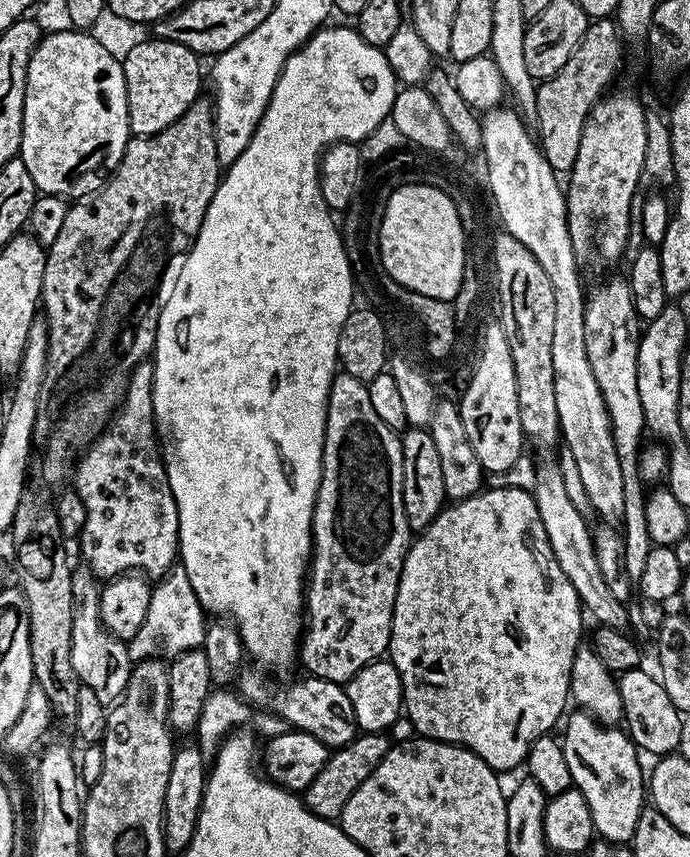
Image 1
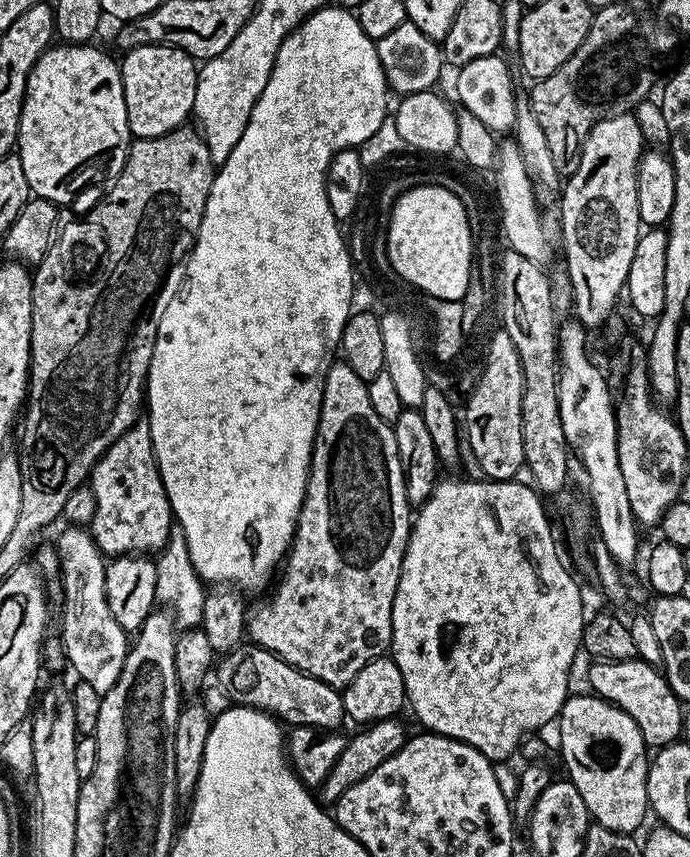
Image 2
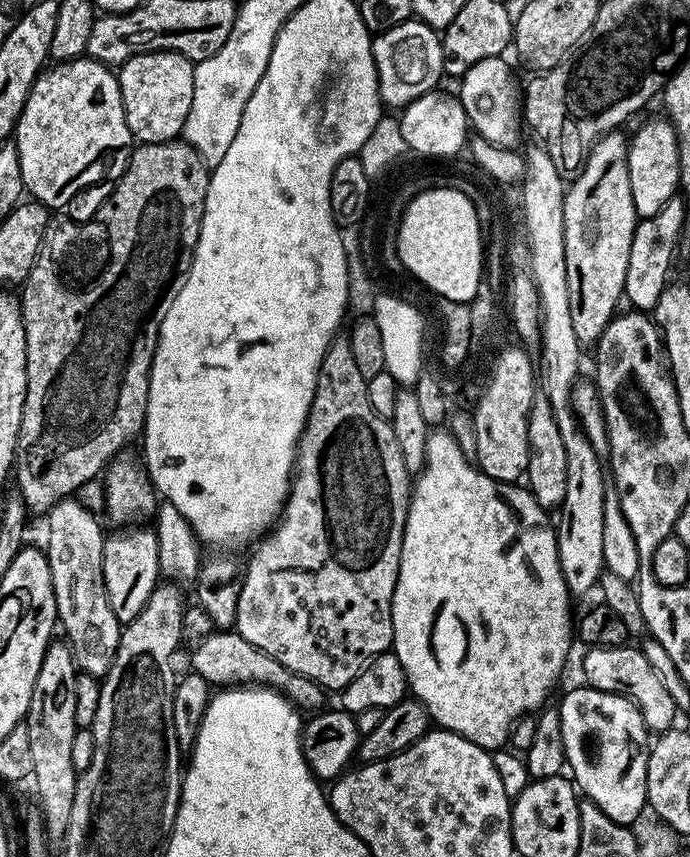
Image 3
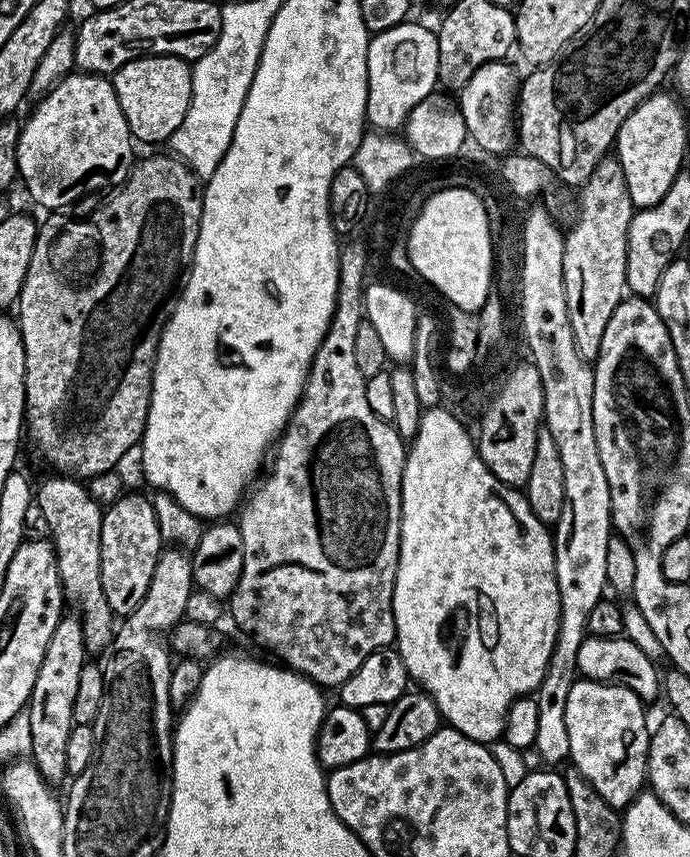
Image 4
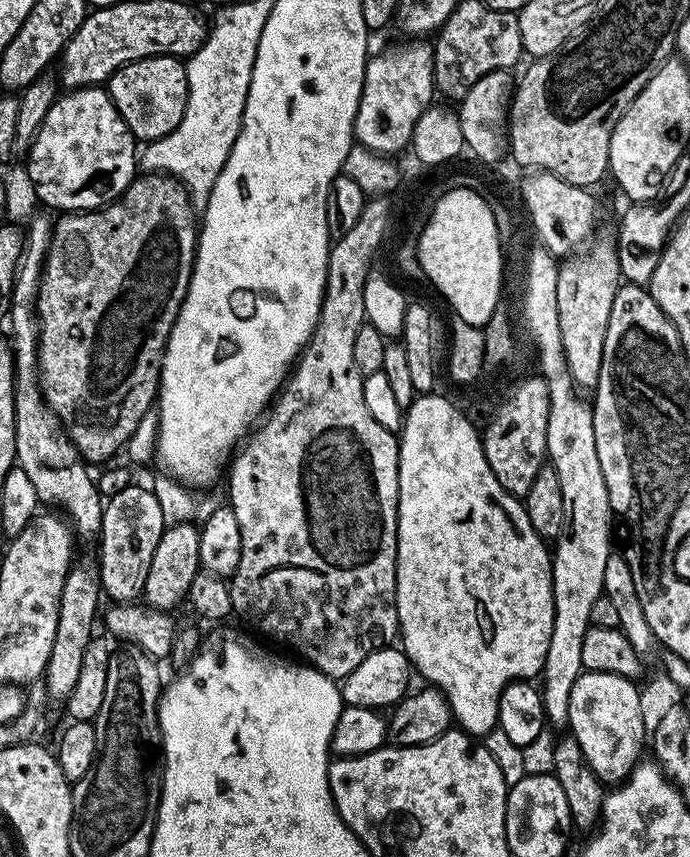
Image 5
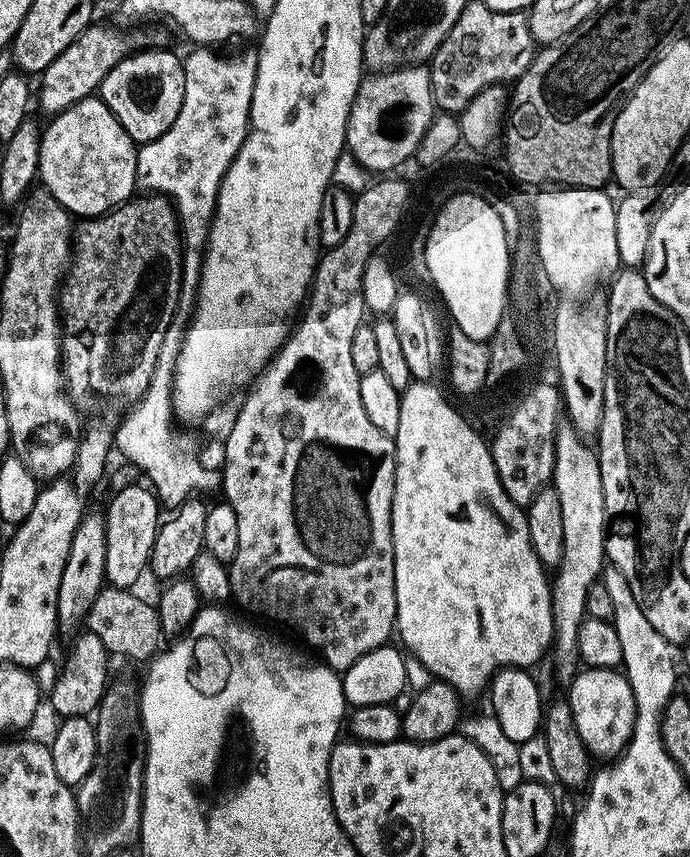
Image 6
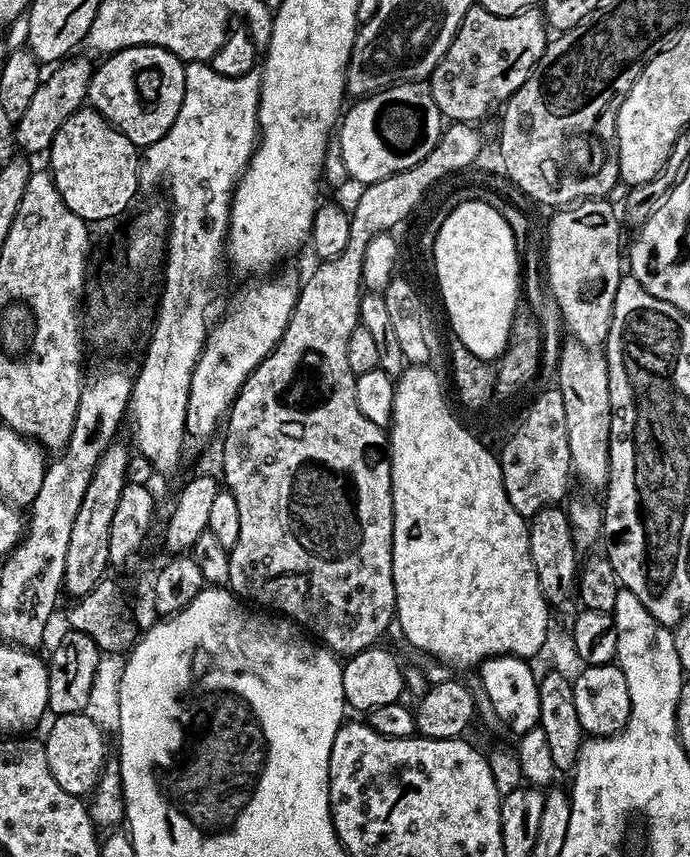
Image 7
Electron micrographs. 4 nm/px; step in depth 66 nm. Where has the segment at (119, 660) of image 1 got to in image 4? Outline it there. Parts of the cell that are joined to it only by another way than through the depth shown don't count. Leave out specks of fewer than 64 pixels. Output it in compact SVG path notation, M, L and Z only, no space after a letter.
M52 474L49 480L44 480L34 492L34 504L44 515L44 520L48 523L47 535L50 537L50 543L53 553L56 557L56 565L58 566L58 574L60 575L60 587L64 589L64 598L69 605L76 606L75 611L82 622L82 638L84 639L85 649L89 653L100 652L103 648L107 649L112 643L114 635L114 615L107 605L106 595L102 590L102 574L100 567L102 566L102 522L104 513L102 505L94 502L94 498L90 498L87 487L79 479L63 474Z

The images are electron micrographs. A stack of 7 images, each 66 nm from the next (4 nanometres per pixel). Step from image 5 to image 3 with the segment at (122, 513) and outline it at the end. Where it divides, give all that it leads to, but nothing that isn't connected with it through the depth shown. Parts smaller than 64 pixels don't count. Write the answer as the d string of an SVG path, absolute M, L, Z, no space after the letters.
M140 526L119 531L122 533L114 536L109 535L103 544L103 582L111 609L121 625L128 624L141 613L160 580L157 536L153 529L142 528Z

